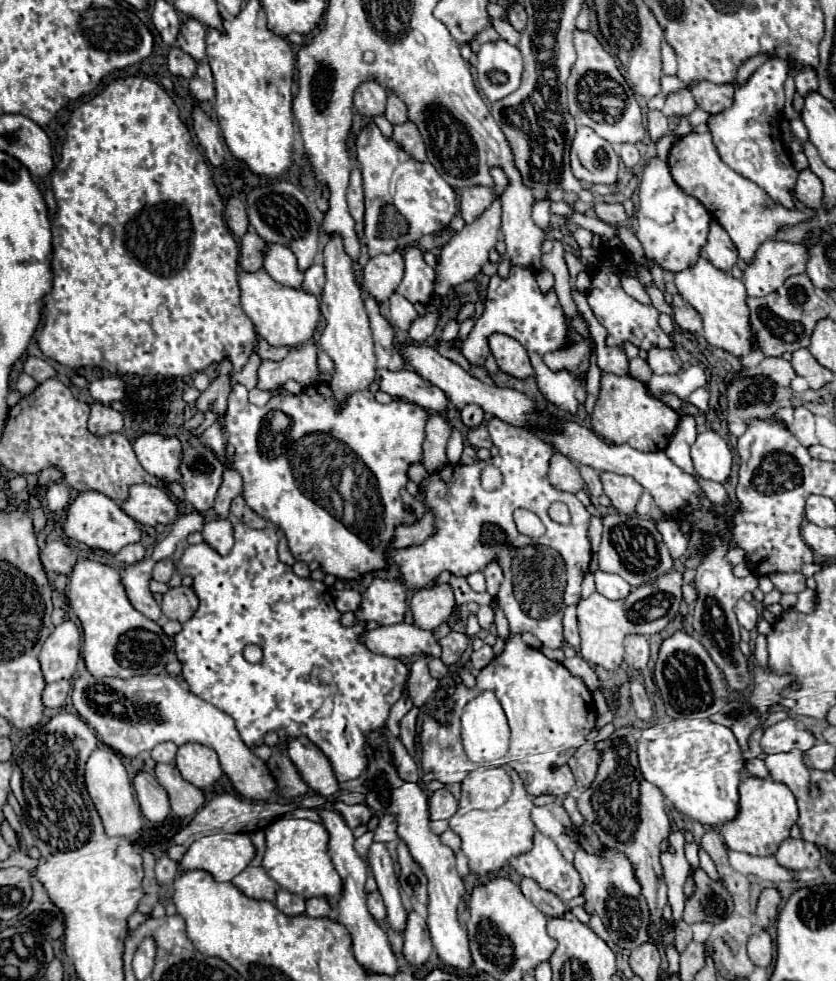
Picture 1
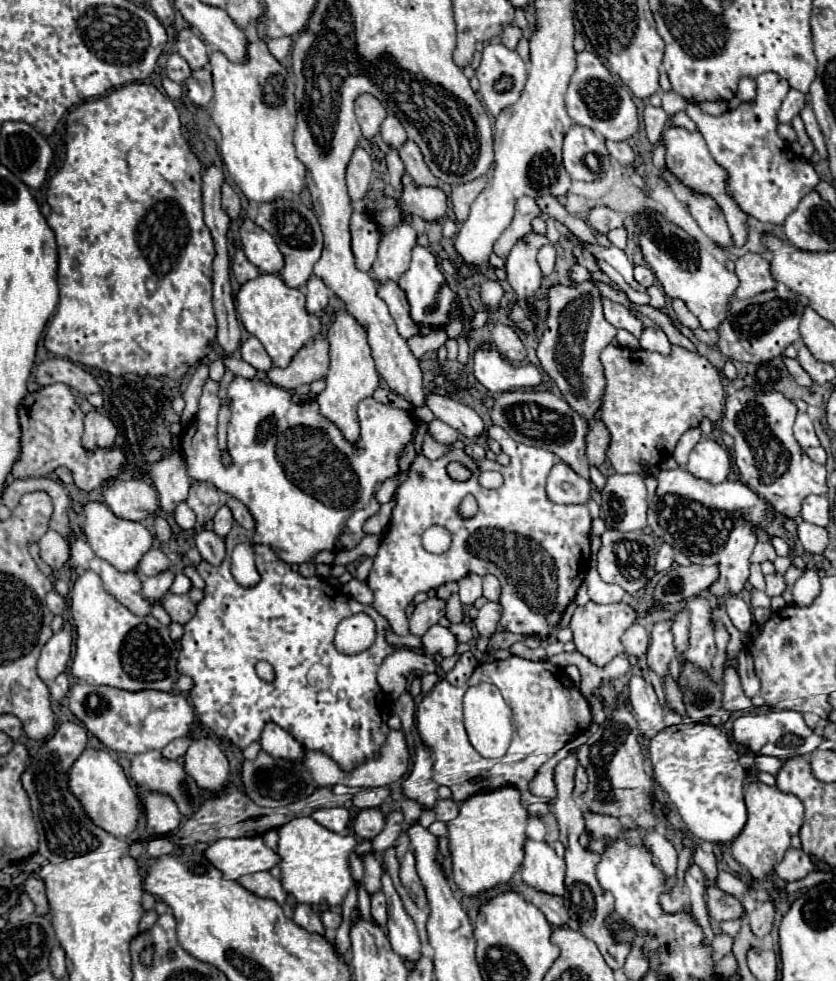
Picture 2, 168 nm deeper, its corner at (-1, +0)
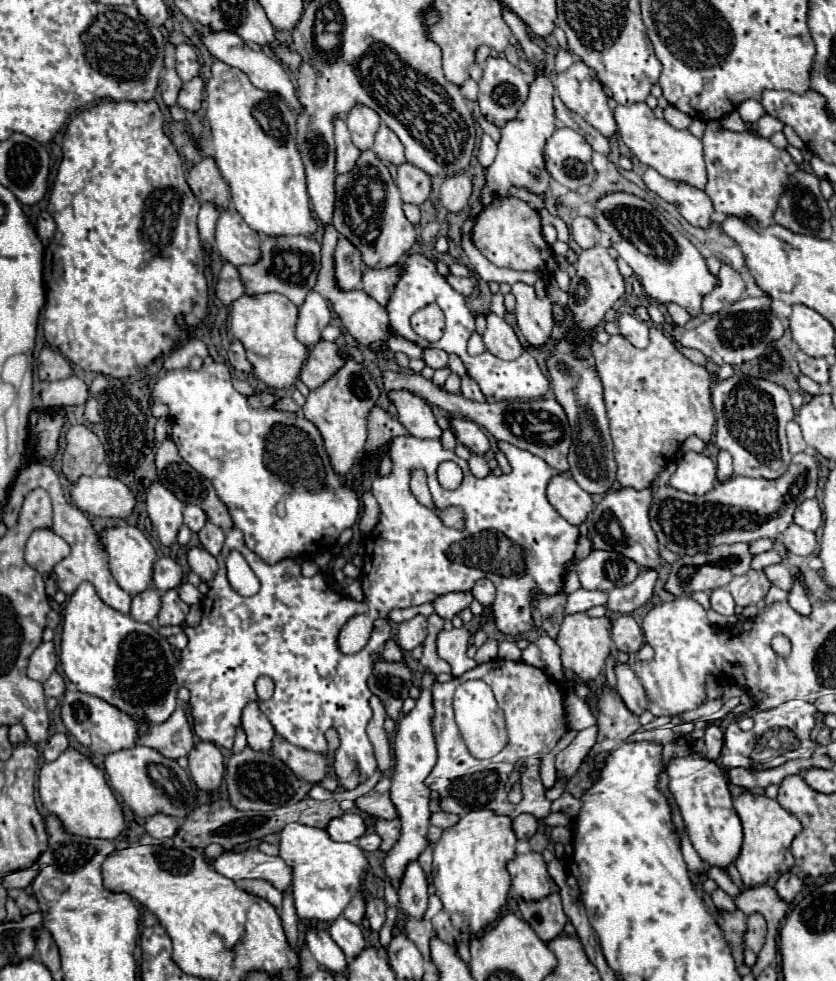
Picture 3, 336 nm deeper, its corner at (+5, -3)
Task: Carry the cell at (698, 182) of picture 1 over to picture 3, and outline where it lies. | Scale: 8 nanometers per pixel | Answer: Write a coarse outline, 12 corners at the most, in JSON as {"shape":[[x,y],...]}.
{"shape":[[616,105],[618,133],[660,175],[704,189],[702,141],[656,119]]}

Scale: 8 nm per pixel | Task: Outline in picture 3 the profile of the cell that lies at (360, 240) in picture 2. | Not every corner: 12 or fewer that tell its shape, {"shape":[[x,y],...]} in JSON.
{"shape":[[340,237],[334,253],[340,289],[362,281],[362,253]]}

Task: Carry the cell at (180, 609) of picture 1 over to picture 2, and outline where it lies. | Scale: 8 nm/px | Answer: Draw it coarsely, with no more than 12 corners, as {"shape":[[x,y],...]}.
{"shape":[[166,594],[162,606],[182,626],[196,614],[188,594]]}

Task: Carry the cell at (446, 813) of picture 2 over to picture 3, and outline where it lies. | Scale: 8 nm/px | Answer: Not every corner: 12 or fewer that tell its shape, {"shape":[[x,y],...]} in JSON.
{"shape":[[446,811],[432,813],[430,823],[436,827],[456,825],[458,815]]}

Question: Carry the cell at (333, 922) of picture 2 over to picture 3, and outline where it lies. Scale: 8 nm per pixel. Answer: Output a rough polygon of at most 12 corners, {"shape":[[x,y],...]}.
{"shape":[[338,917],[328,933],[348,959],[366,947],[360,925]]}

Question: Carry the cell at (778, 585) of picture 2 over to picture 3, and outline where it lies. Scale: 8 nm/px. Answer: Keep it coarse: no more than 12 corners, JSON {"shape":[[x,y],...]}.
{"shape":[[750,569],[728,585],[736,605],[758,605],[770,589],[762,571]]}

